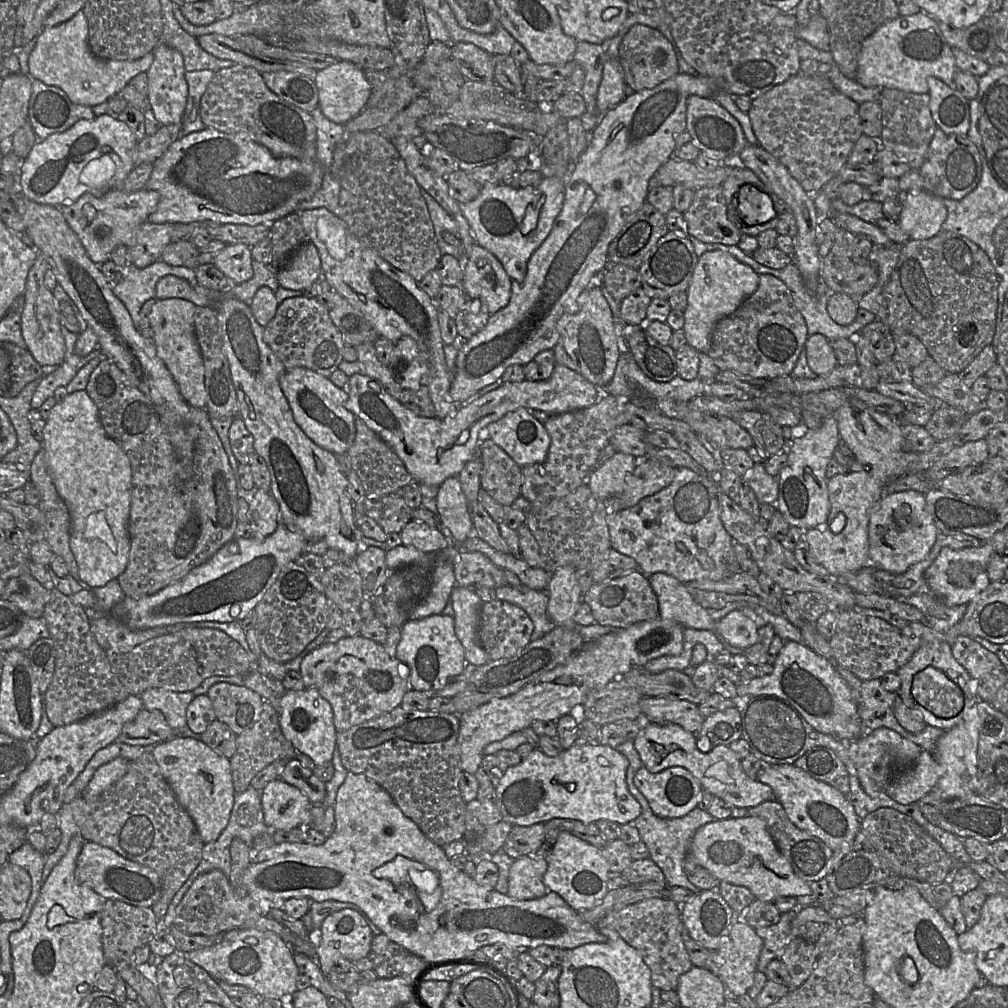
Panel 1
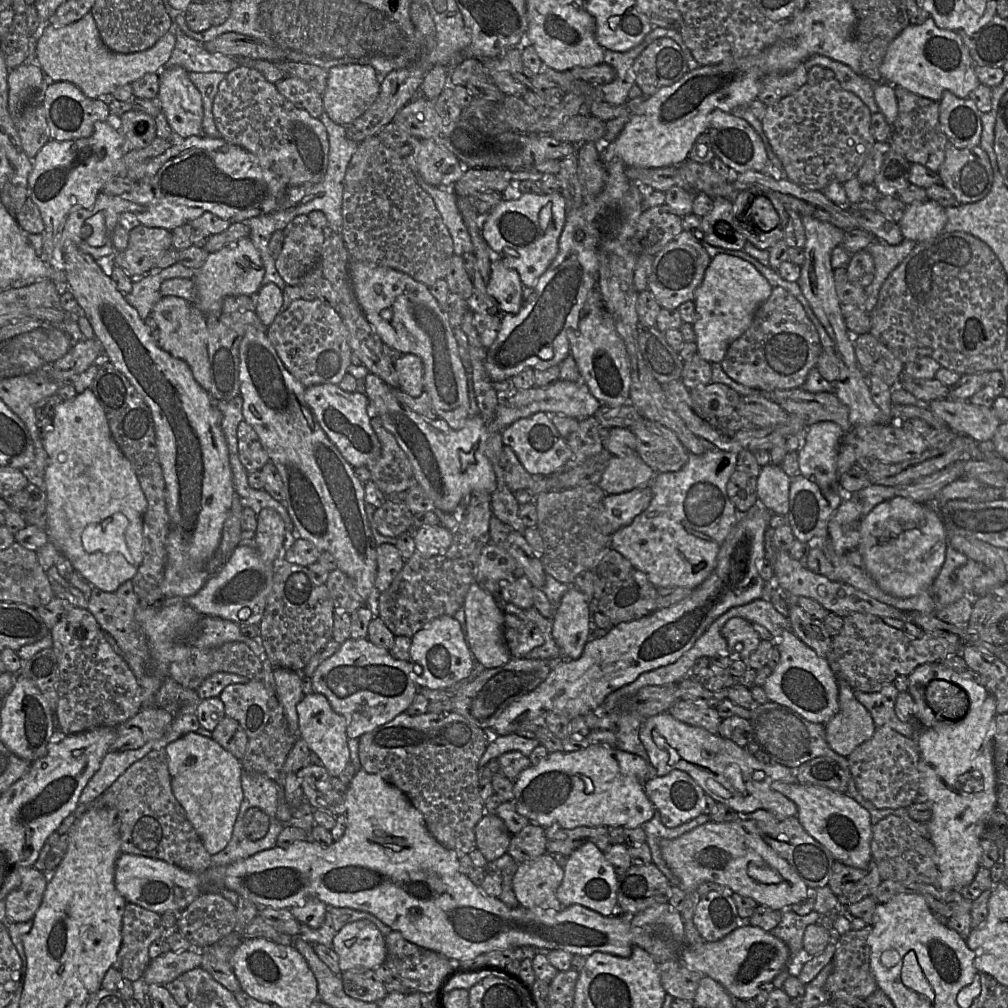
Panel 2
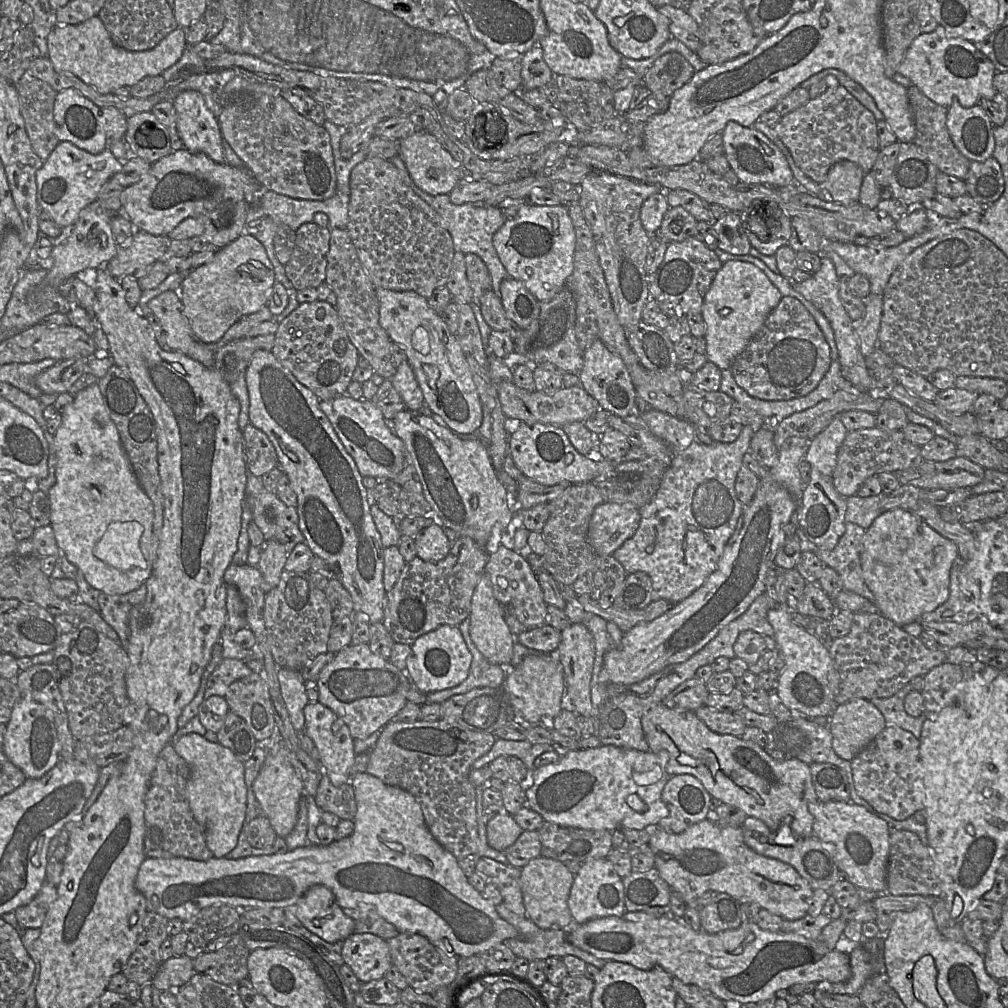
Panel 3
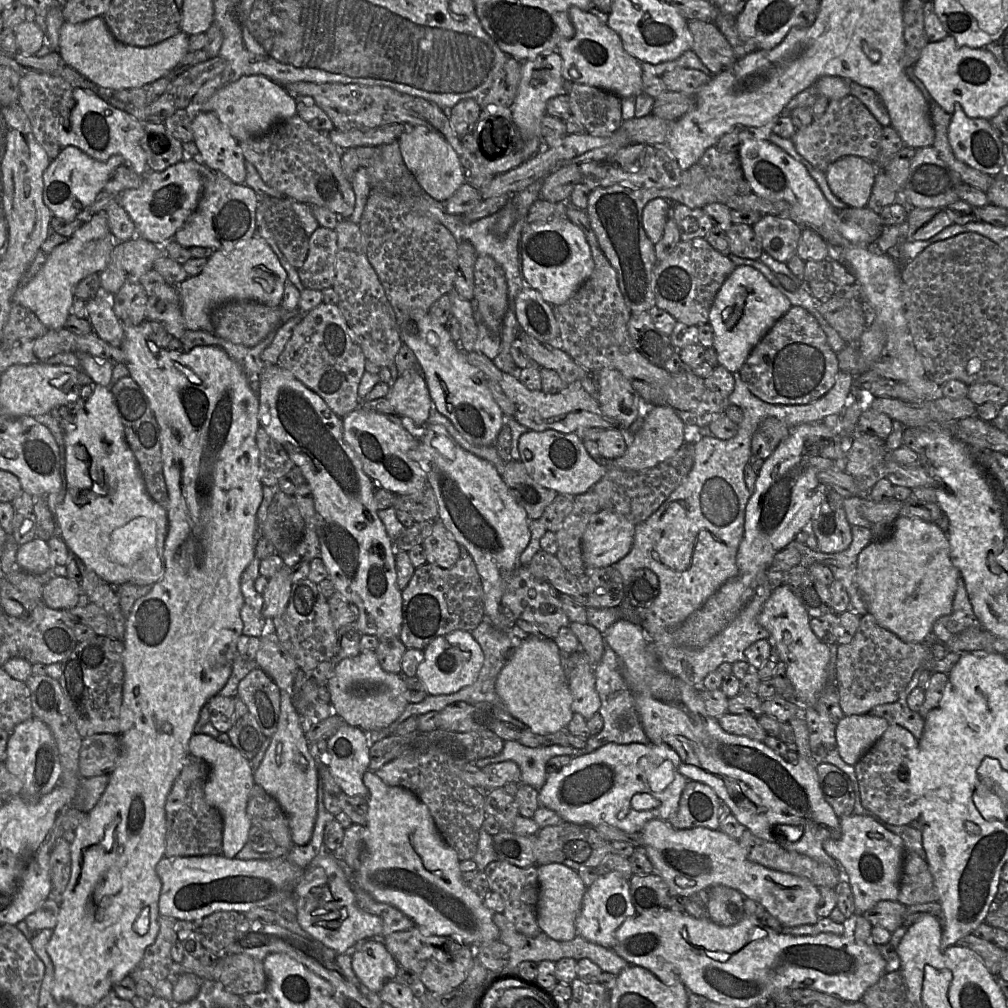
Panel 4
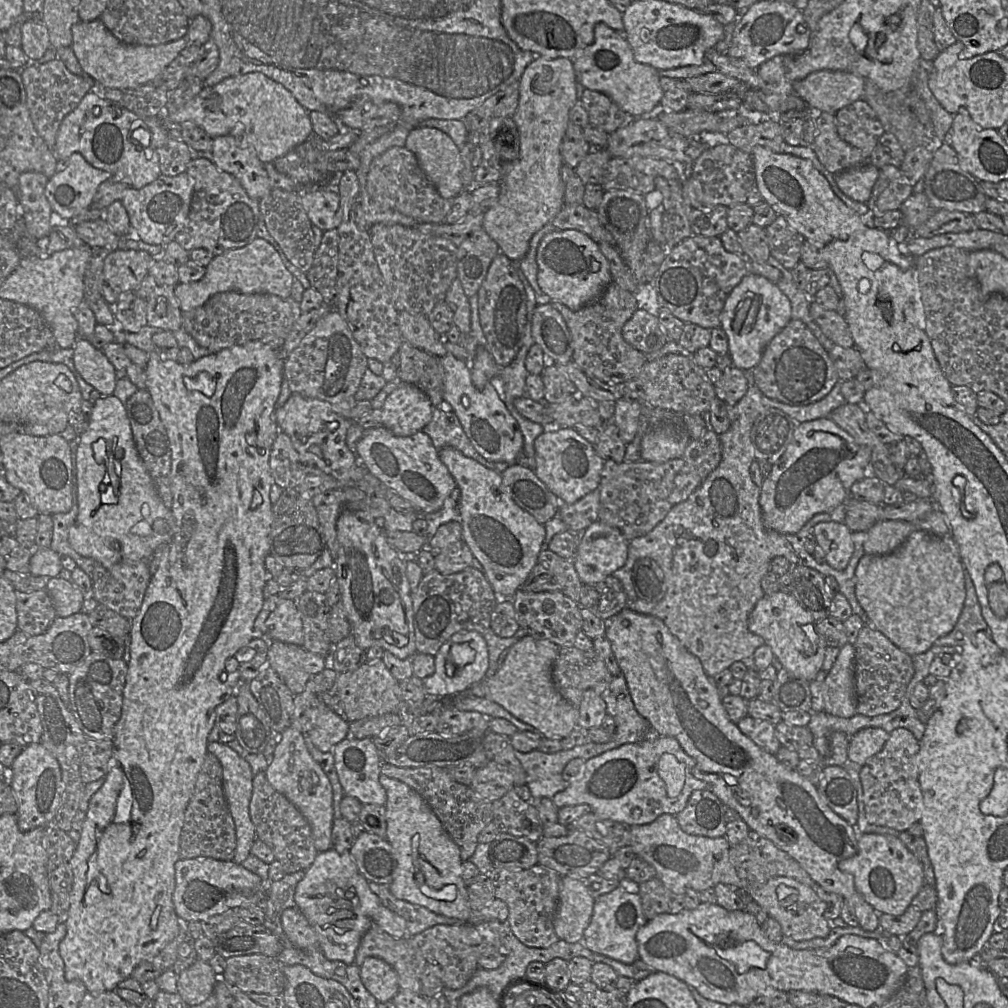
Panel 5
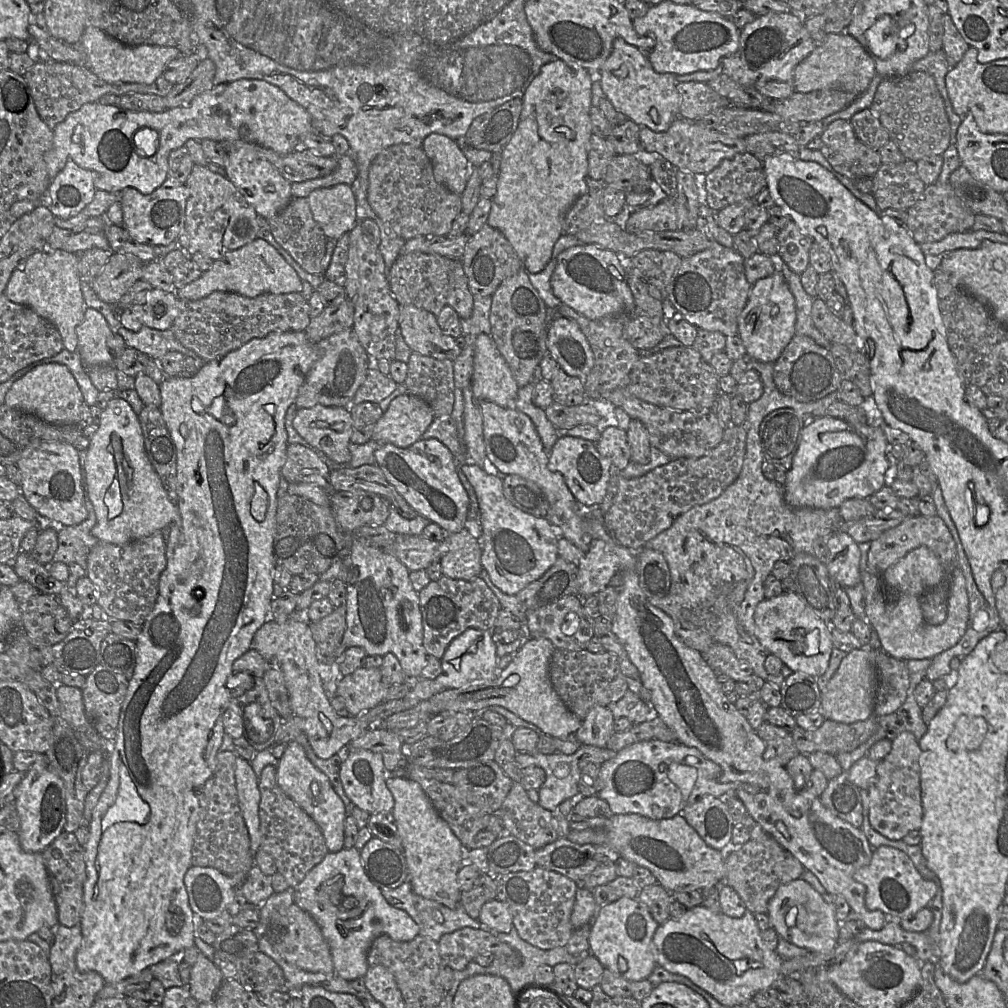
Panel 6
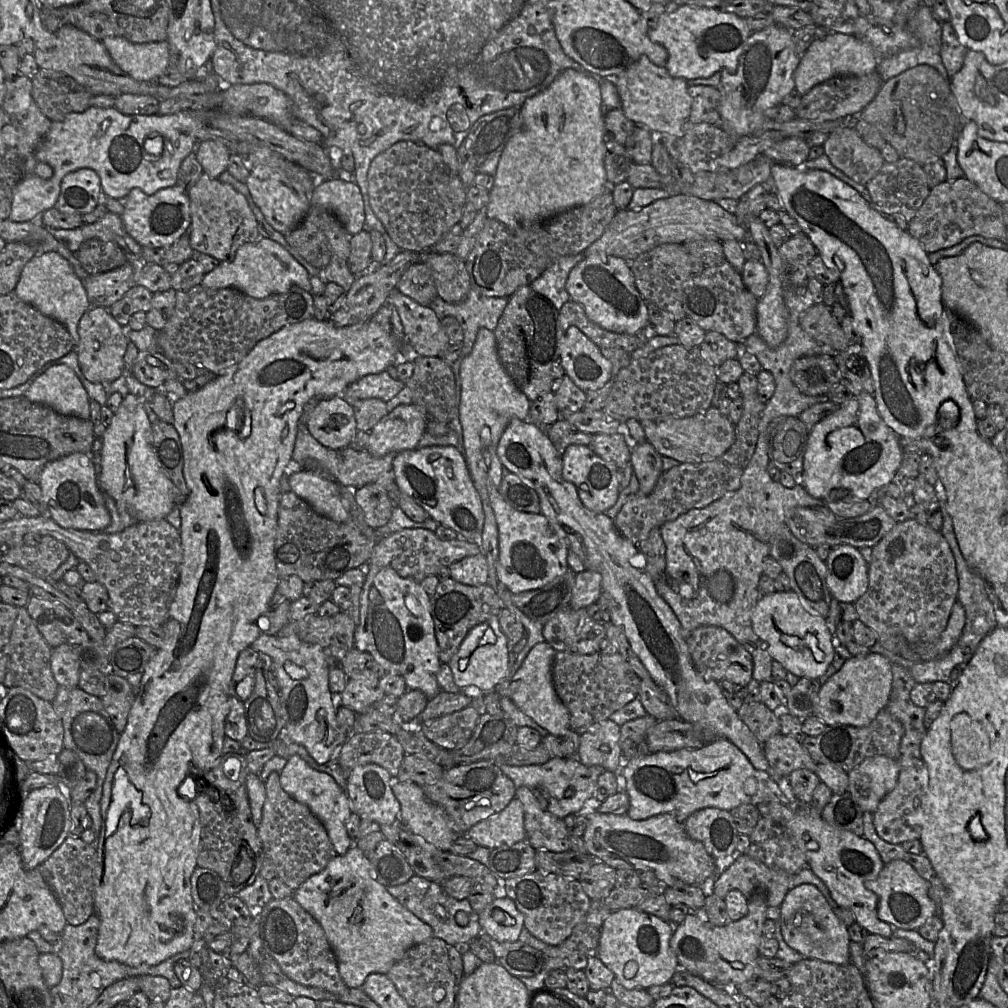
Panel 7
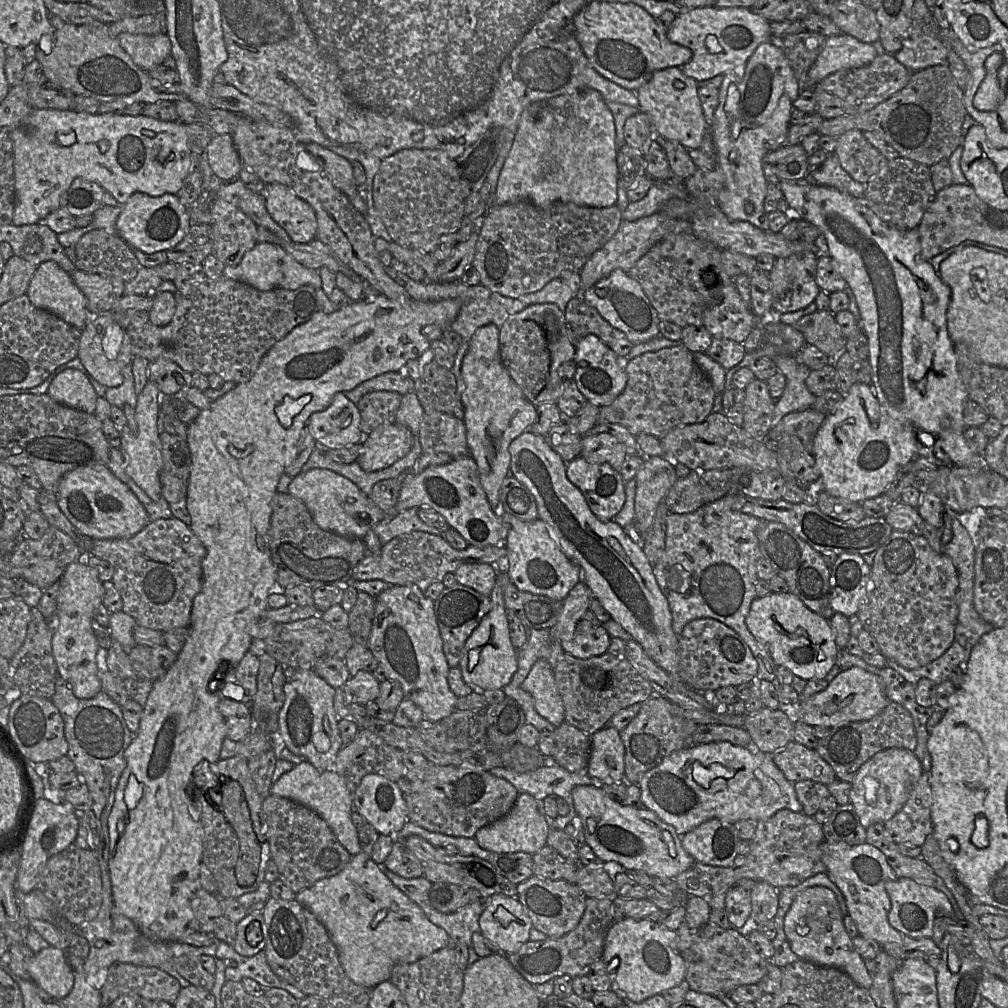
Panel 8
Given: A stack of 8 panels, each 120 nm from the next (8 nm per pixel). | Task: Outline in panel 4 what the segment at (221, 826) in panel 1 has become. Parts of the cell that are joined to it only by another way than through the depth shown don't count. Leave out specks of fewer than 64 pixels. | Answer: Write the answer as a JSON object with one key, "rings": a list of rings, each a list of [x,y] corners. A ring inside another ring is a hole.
{"rings":[[[204,734],[192,735],[189,741],[189,753],[204,760],[209,766],[209,774],[204,784],[204,798],[210,806],[220,812],[223,818],[223,856],[235,858],[246,845],[252,827],[247,815],[249,796],[255,784],[251,761],[232,745],[225,745]]]}

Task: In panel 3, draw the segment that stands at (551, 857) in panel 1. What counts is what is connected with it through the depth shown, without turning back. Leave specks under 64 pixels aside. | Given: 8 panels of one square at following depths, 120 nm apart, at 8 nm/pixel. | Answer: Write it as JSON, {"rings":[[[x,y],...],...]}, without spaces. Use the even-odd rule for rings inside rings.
{"rings":[[[607,858],[592,859],[581,864],[570,889],[568,907],[574,924],[609,916],[620,917],[626,912],[622,878]]]}

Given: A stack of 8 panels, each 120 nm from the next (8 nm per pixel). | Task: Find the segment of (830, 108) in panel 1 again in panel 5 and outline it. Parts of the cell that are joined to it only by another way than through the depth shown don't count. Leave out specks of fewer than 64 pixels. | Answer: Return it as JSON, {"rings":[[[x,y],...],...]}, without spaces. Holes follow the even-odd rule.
{"rings":[[[859,99],[835,113],[837,132],[842,140],[870,157],[885,129],[872,107]]]}

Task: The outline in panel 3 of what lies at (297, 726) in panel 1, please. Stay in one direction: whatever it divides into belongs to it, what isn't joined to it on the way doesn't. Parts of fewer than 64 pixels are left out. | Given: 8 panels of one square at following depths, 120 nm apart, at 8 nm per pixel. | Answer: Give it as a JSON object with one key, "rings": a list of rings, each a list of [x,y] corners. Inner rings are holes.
{"rings":[[[309,702],[304,708],[306,730],[319,750],[324,773],[335,786],[341,786],[351,781],[351,768],[355,762],[354,739],[348,725],[330,708],[320,702]]]}

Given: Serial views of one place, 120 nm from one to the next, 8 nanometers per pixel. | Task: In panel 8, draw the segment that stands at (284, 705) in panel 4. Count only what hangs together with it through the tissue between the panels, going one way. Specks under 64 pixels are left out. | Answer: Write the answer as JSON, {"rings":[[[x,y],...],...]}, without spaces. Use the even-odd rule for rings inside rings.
{"rings":[[[304,761],[284,773],[272,786],[271,794],[288,798],[313,810],[328,824],[338,841],[352,856],[362,852],[358,830],[352,822],[353,793],[334,769],[319,772],[310,762]]]}

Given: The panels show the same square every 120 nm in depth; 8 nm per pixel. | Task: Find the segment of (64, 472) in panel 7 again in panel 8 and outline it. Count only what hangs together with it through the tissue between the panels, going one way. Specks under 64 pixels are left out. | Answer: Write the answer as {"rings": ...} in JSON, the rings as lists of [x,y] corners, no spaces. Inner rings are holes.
{"rings":[[[104,464],[81,467],[65,474],[59,482],[56,500],[70,523],[90,540],[130,538],[151,521],[133,491]]]}

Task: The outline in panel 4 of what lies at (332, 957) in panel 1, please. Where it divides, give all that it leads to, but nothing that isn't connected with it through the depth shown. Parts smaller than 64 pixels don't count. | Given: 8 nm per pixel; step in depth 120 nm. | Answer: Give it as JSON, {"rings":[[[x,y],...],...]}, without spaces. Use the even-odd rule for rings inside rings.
{"rings":[[[381,939],[360,941],[350,952],[352,967],[358,979],[379,994],[390,981],[395,981],[398,964]]]}

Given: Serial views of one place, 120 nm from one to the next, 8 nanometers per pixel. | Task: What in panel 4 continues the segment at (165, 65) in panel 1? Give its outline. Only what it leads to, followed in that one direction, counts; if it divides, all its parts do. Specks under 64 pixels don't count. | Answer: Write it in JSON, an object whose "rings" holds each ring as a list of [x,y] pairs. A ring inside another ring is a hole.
{"rings":[[[198,112],[192,118],[191,127],[194,143],[199,150],[203,164],[210,169],[221,172],[235,184],[245,184],[245,158],[240,144],[217,115],[212,112]]]}

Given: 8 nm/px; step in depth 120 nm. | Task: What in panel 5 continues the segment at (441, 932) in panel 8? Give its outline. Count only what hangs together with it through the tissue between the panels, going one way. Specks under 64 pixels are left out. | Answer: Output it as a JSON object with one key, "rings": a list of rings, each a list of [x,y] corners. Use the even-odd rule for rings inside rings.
{"rings":[[[334,849],[318,852],[313,864],[298,883],[294,900],[317,933],[319,949],[329,960],[354,964],[356,952],[363,935],[372,922],[395,939],[406,937],[406,921],[386,908],[369,887],[349,851],[339,853]]]}

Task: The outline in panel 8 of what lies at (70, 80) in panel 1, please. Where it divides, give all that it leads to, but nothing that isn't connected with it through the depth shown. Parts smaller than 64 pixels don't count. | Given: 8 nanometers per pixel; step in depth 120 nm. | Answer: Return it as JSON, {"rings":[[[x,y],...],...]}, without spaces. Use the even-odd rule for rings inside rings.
{"rings":[[[121,33],[117,40],[135,65],[148,72],[171,56],[171,41],[167,34],[145,35]]]}

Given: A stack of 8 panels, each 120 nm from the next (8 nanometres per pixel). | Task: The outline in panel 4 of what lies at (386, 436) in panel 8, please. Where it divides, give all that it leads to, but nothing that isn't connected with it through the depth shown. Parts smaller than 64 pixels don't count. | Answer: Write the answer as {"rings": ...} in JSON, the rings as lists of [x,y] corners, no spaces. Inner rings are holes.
{"rings":[[[414,370],[406,372],[394,381],[391,379],[389,385],[391,387],[385,397],[393,405],[396,415],[401,418],[408,418],[414,427],[424,426],[429,419],[433,400],[421,371]]]}

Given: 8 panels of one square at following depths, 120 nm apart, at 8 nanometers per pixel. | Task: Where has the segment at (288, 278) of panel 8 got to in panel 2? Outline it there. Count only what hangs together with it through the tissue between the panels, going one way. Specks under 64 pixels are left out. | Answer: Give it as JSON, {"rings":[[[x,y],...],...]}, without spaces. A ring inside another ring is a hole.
{"rings":[[[242,238],[233,244],[223,247],[208,255],[204,264],[194,270],[193,277],[196,288],[194,304],[202,313],[220,311],[223,300],[228,296],[250,296],[258,293],[262,285],[265,269],[261,256],[250,238]]]}

